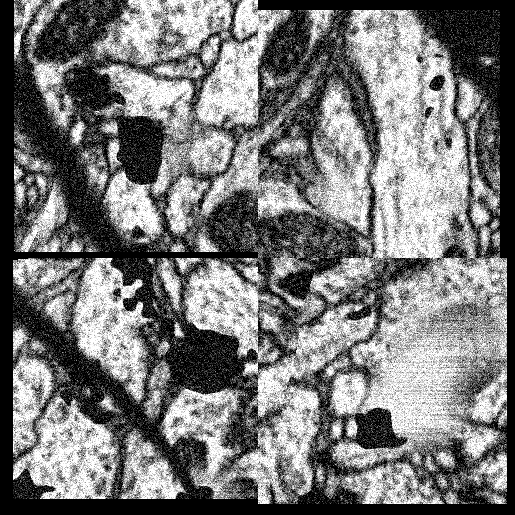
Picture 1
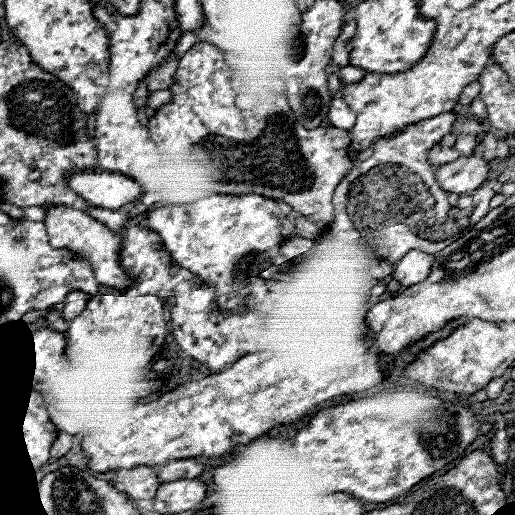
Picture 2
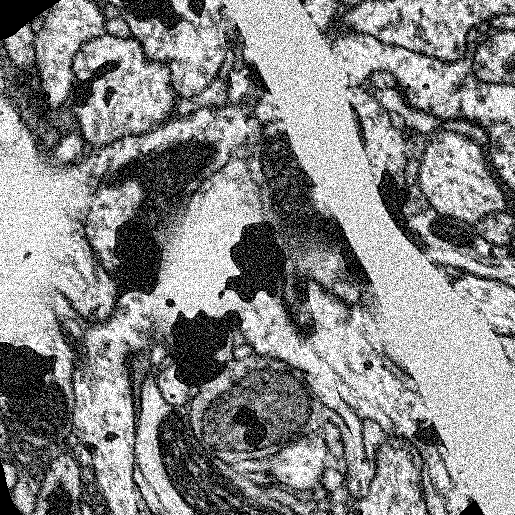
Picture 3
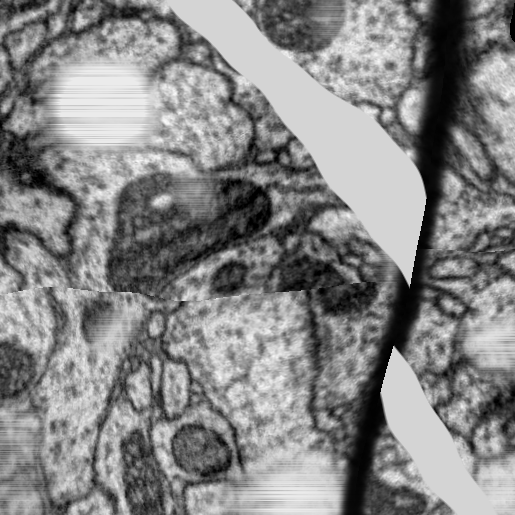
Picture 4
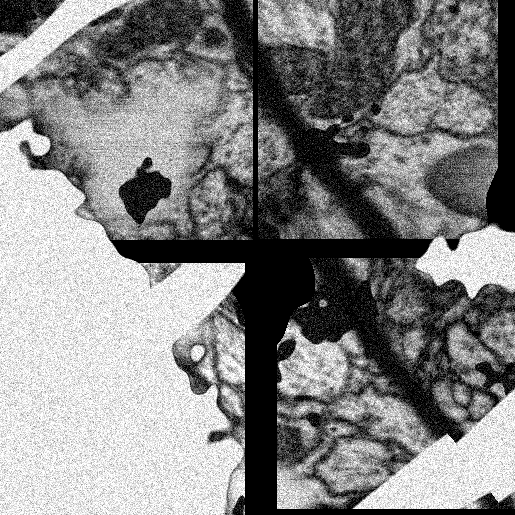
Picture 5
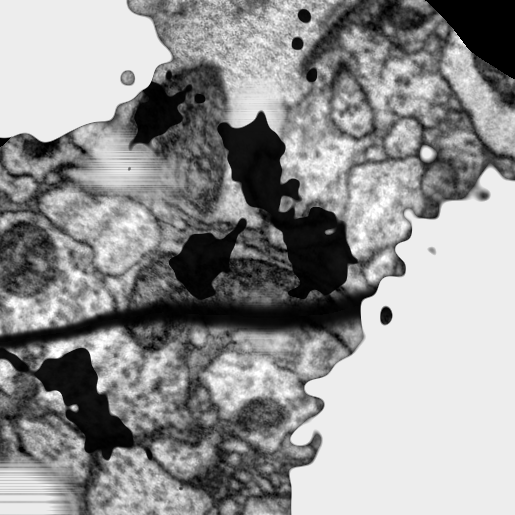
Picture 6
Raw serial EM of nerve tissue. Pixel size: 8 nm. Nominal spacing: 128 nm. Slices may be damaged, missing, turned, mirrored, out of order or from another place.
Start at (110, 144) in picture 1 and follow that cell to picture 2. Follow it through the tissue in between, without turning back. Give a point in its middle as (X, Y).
(350, 74)

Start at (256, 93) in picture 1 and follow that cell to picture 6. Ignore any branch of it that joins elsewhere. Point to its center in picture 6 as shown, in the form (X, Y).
(384, 203)

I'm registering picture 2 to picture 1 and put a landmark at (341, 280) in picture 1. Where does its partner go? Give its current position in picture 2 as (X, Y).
(15, 248)

